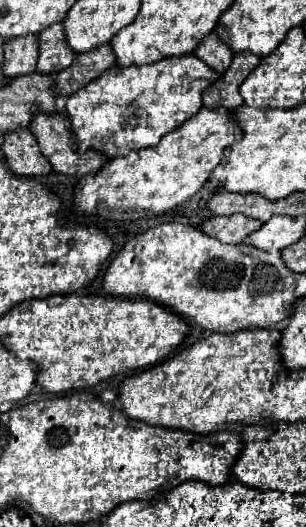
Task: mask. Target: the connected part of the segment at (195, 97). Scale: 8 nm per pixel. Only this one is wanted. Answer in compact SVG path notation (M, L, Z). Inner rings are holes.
M194 54L164 58L136 68L112 66L66 98L70 132L82 154L94 150L106 158L156 146L164 134L182 126L202 108L202 92L216 78L218 74L212 74Z

